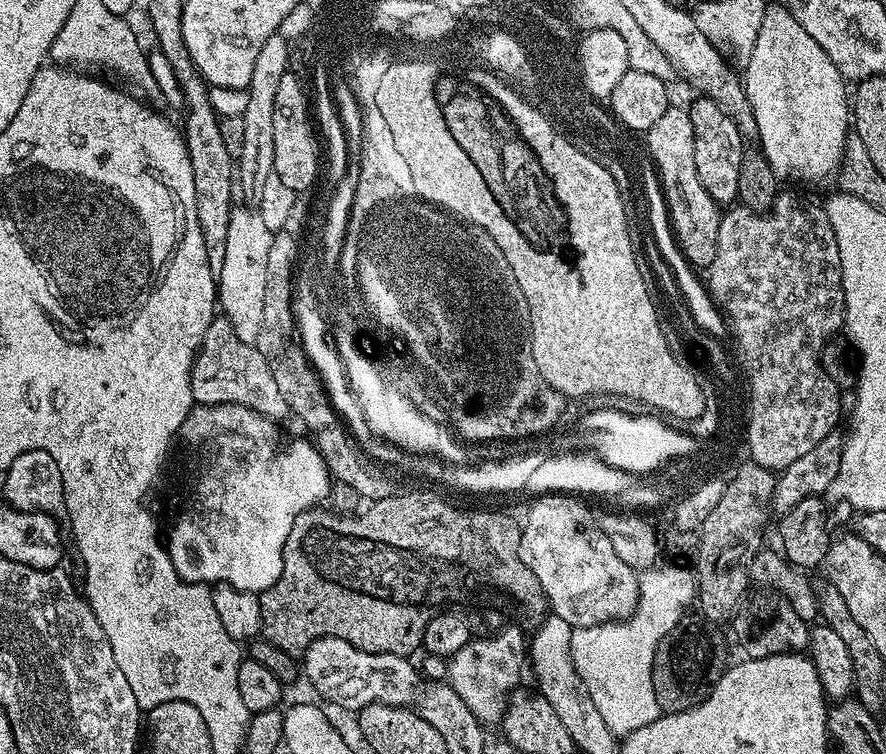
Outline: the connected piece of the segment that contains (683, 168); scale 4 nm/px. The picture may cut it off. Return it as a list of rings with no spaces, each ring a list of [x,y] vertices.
[[[670,106],[646,134],[647,152],[655,164],[659,187],[664,187],[664,200],[668,203],[666,215],[682,254],[696,270],[707,270],[718,251],[718,226],[721,205],[706,194],[706,186],[698,182],[694,167],[694,126],[690,126],[687,107]]]

